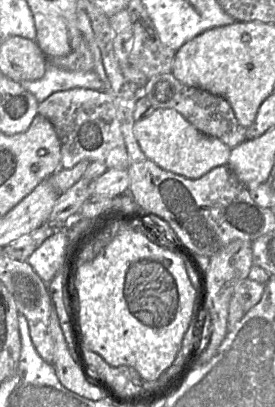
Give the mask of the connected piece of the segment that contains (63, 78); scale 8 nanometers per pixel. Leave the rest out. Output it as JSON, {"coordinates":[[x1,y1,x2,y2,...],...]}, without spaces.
{"coordinates":[[47,59,44,76,35,81,22,81,23,88,31,92,41,103,51,94,73,88,86,88,104,91,104,84,96,72,68,71,56,67]]}

